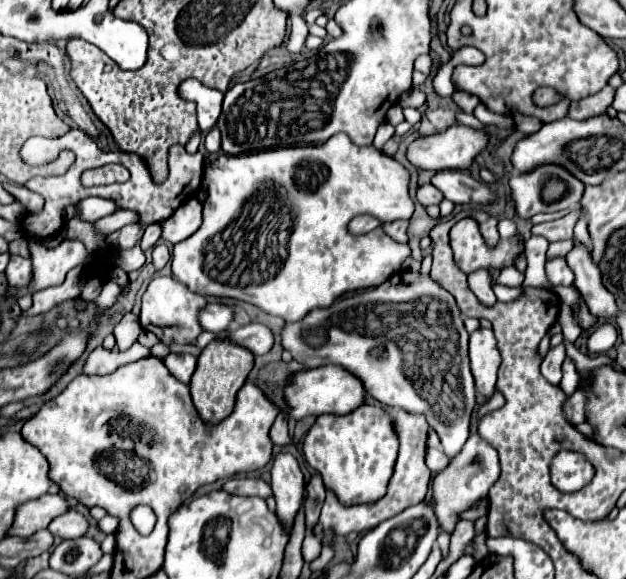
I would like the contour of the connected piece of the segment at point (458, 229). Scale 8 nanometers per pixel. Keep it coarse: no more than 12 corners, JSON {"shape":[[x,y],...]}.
{"shape":[[473,219],[451,227],[455,263],[465,271],[513,265],[517,241],[489,249]]}

